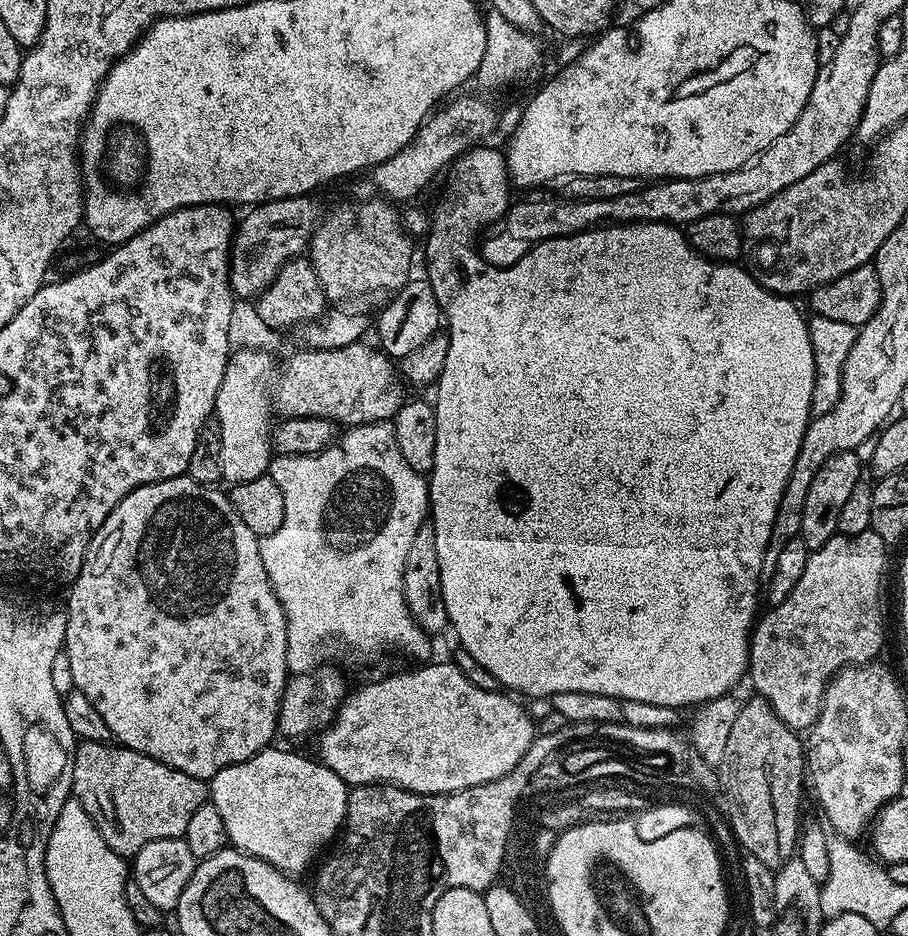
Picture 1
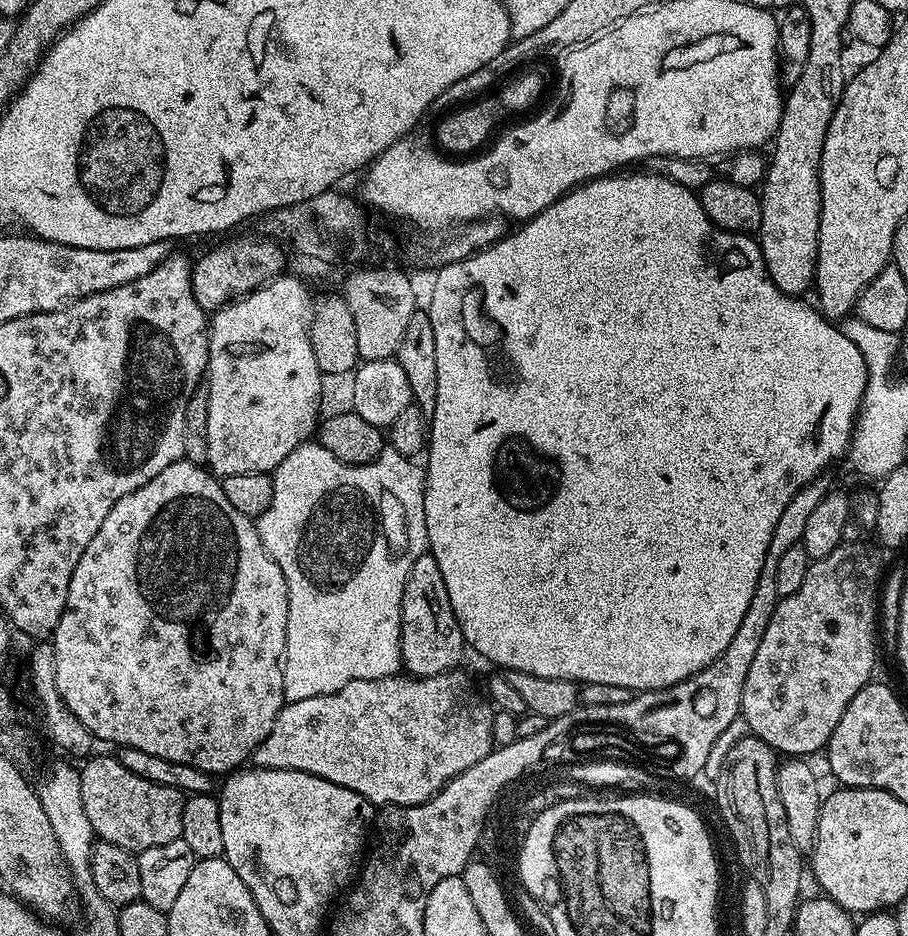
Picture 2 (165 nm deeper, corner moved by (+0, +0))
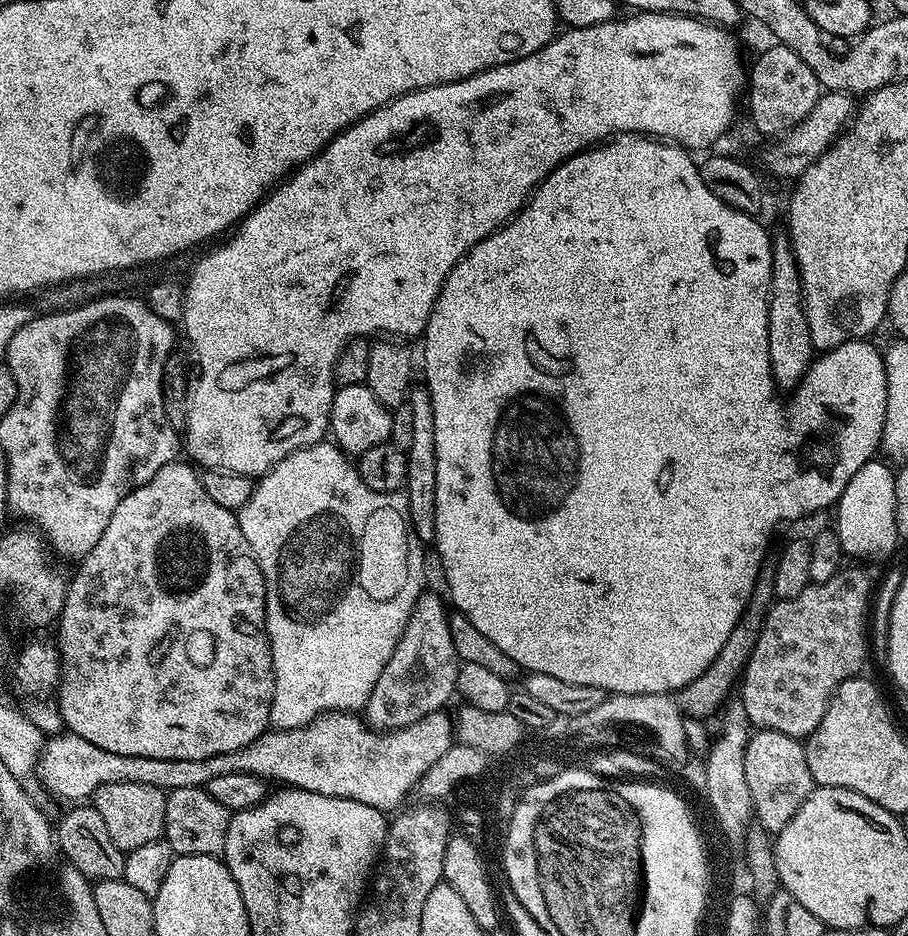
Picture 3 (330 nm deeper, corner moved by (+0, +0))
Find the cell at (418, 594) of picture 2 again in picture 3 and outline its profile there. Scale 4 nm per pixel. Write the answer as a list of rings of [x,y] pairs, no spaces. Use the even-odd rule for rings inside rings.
[[[425,590],[420,593],[418,602],[402,630],[402,638],[398,638],[398,646],[394,646],[394,654],[390,654],[390,662],[378,674],[378,682],[374,682],[374,690],[367,704],[362,709],[363,719],[373,730],[391,730],[405,728],[432,712],[439,712],[445,707],[444,703],[453,698],[456,692],[456,679],[462,661],[456,657],[454,642],[450,638],[449,609],[444,609],[445,597],[436,592]]]

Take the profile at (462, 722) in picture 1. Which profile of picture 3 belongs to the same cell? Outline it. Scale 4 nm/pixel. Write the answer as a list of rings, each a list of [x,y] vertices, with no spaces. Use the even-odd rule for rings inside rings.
[[[447,711],[432,712],[426,718],[422,718],[418,722],[414,722],[405,728],[393,728],[388,731],[376,731],[368,727],[367,723],[359,715],[350,712],[326,712],[323,716],[317,716],[315,720],[311,720],[309,724],[305,724],[303,728],[281,728],[279,730],[269,730],[264,732],[254,742],[250,742],[250,746],[246,746],[242,750],[234,750],[230,754],[218,754],[214,758],[194,758],[187,760],[186,758],[138,758],[137,756],[123,756],[122,754],[110,754],[110,750],[102,750],[98,746],[94,746],[94,742],[86,742],[86,738],[74,736],[71,734],[53,735],[51,739],[45,743],[44,751],[40,754],[40,762],[38,765],[39,775],[44,775],[44,784],[56,796],[61,796],[64,800],[72,800],[68,802],[84,802],[87,798],[95,797],[96,792],[102,786],[113,784],[114,782],[142,782],[146,786],[158,786],[167,794],[174,790],[182,790],[183,788],[204,788],[210,782],[210,778],[218,778],[218,774],[234,774],[235,772],[245,772],[246,774],[254,774],[262,778],[266,782],[272,780],[281,780],[279,783],[284,786],[293,788],[301,788],[302,790],[310,790],[314,794],[326,794],[327,796],[337,796],[338,798],[350,798],[358,802],[366,802],[366,806],[374,806],[380,812],[385,814],[391,813],[391,808],[399,809],[404,799],[419,785],[420,779],[426,774],[426,770],[430,770],[430,766],[434,766],[434,762],[438,762],[438,758],[442,758],[442,754],[446,754],[446,750],[450,750],[454,743],[454,720],[451,715],[447,716]]]

